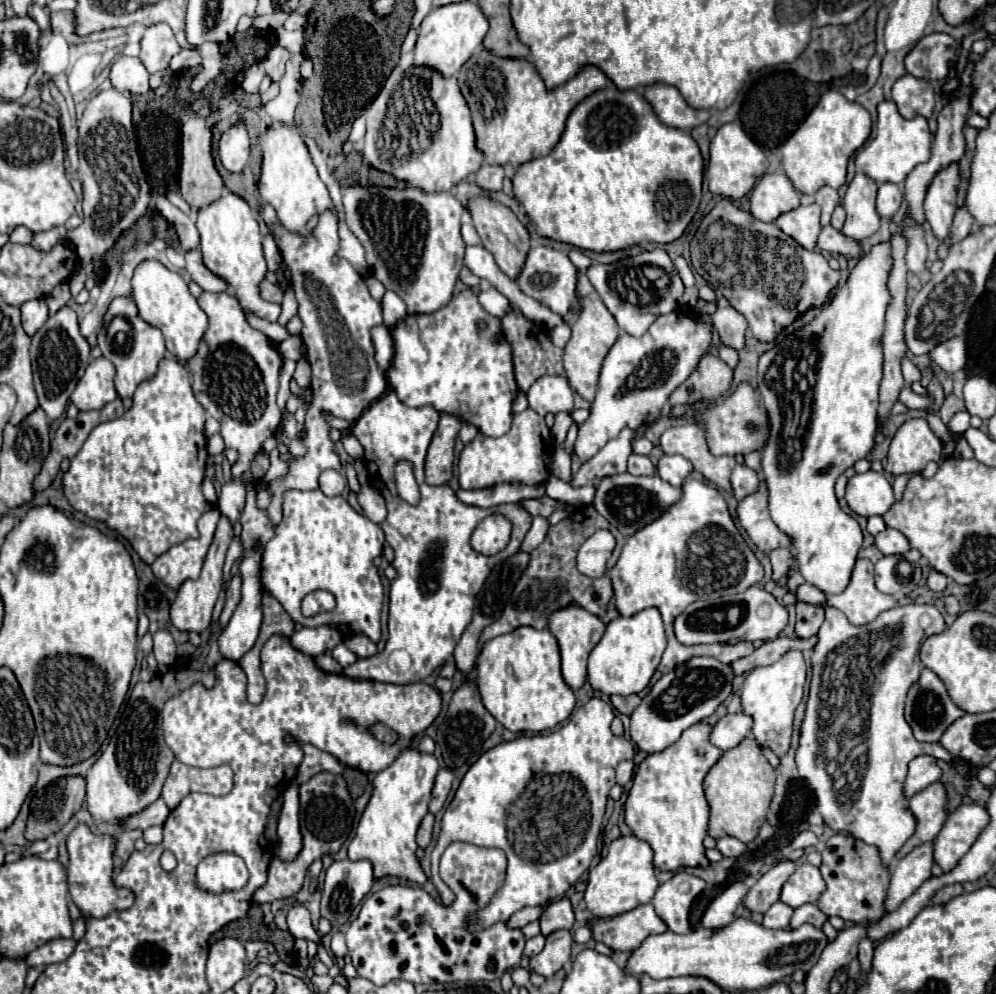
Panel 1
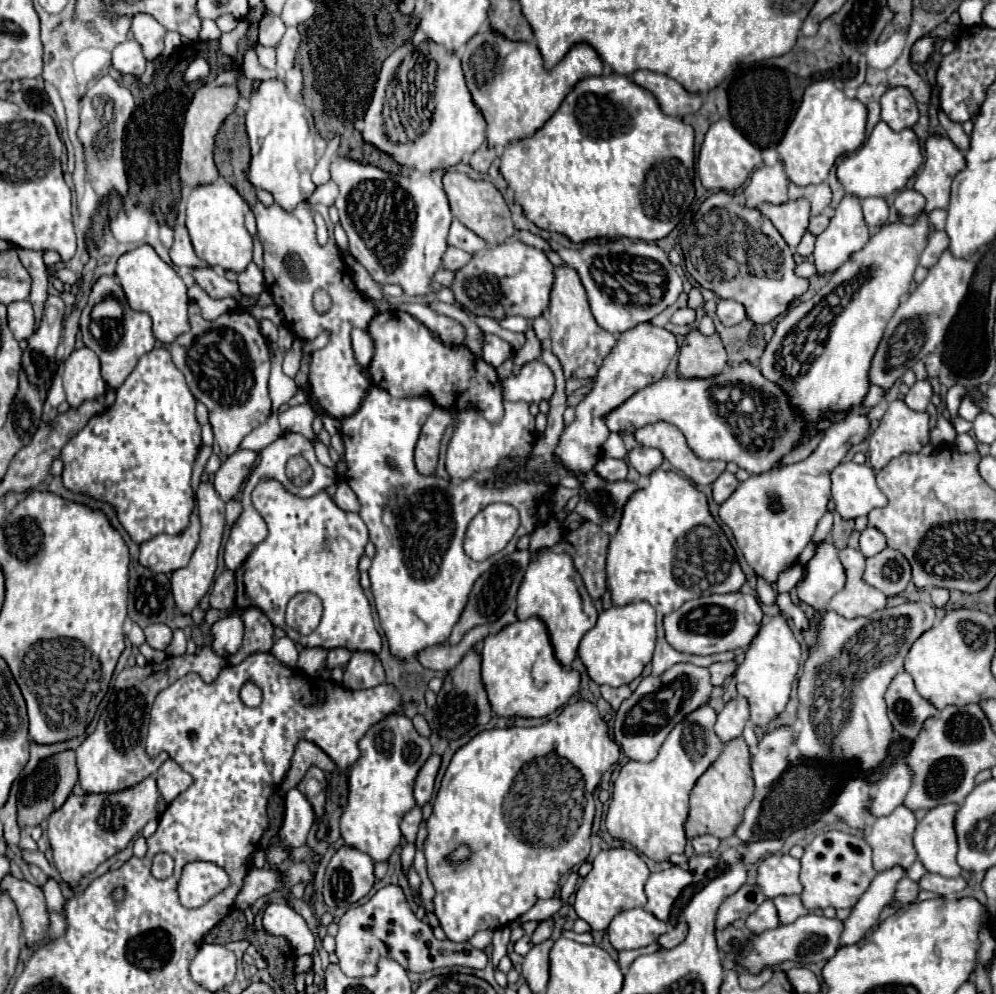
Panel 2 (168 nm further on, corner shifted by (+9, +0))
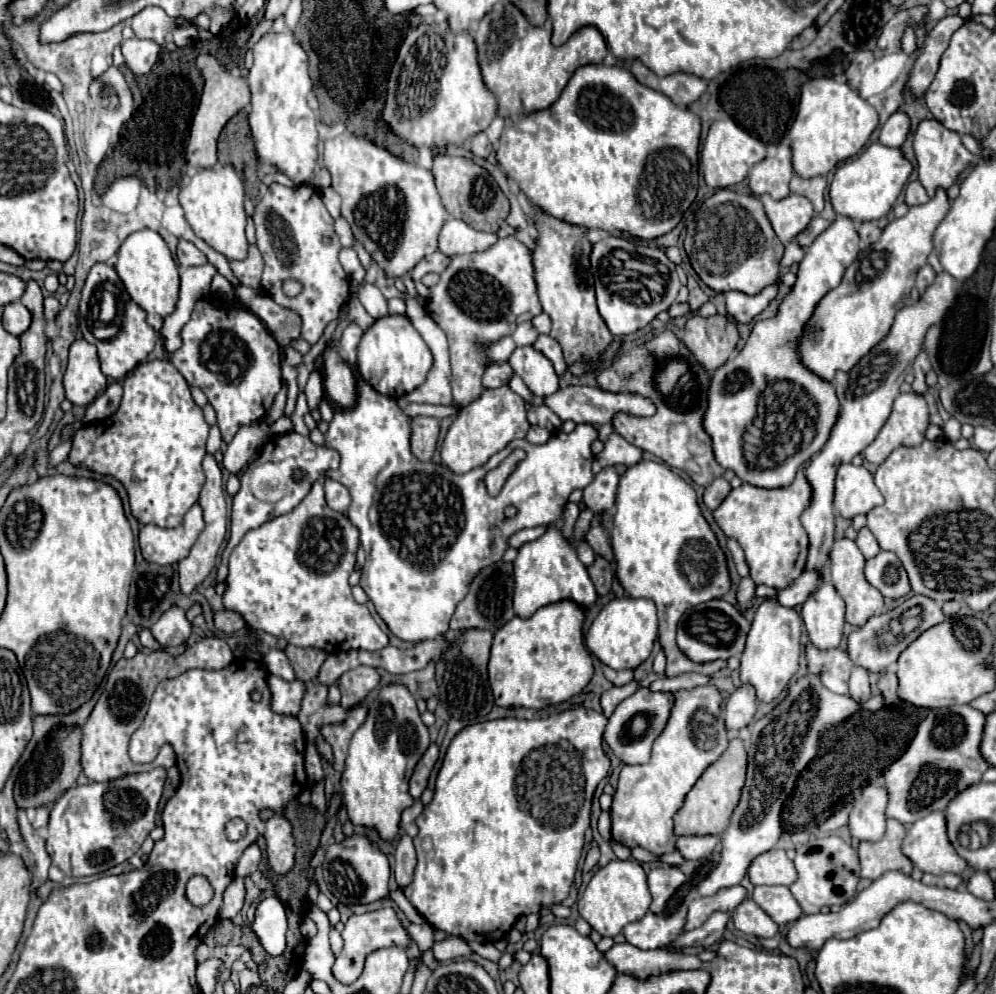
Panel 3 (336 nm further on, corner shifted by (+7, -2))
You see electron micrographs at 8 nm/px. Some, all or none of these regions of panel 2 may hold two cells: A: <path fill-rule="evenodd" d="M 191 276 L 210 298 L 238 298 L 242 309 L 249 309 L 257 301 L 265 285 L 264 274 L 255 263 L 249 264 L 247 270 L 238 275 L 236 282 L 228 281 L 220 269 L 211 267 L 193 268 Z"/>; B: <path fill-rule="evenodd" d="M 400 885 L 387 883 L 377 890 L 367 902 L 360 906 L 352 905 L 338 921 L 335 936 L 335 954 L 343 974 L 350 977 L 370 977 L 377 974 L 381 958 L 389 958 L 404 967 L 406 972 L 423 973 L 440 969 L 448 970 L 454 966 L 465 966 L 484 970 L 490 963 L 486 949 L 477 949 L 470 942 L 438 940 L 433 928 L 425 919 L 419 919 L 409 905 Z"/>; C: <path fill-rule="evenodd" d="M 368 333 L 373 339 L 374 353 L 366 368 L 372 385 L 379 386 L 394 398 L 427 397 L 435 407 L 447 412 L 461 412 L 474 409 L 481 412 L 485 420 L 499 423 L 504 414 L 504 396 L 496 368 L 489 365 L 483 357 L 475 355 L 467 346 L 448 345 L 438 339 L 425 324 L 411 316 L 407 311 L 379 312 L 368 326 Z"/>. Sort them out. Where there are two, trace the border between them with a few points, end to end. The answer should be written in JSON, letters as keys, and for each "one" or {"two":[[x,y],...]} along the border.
{"A":{"two":[[237,282],[238,289],[243,295],[256,297]]},"B":"one","C":"one"}

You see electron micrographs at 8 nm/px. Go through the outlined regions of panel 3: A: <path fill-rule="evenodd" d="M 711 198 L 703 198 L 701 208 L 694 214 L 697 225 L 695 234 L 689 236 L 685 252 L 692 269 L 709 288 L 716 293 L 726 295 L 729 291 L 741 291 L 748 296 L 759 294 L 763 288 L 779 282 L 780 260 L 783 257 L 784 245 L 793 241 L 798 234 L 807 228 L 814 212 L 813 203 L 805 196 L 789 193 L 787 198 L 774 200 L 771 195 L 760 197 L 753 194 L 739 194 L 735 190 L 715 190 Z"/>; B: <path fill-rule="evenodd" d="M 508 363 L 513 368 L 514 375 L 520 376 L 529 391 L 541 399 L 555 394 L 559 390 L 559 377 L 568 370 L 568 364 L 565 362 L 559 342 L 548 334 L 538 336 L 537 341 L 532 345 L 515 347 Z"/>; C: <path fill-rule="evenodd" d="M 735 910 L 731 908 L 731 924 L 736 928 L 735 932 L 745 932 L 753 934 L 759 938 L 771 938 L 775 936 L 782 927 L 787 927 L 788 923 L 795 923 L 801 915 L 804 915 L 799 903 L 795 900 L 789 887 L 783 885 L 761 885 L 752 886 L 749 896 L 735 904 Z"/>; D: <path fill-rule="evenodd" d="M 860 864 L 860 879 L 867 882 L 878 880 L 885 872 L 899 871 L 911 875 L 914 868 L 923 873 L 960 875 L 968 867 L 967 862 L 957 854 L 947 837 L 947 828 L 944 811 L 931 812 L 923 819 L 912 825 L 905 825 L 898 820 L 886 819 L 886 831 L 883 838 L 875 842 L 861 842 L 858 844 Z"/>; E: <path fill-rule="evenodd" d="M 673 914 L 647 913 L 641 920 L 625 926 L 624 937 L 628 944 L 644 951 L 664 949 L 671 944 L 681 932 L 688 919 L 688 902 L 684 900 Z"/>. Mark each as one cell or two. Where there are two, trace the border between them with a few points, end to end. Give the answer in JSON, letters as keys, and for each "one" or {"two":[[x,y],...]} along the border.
{"A":{"two":[[760,197],[763,211],[774,233],[784,244]]},"B":{"two":[[531,346],[540,351],[550,361],[558,377]]},"C":{"two":[[748,896],[765,912],[781,927]]},"D":{"two":[[907,828],[900,850],[915,867]]},"E":"one"}

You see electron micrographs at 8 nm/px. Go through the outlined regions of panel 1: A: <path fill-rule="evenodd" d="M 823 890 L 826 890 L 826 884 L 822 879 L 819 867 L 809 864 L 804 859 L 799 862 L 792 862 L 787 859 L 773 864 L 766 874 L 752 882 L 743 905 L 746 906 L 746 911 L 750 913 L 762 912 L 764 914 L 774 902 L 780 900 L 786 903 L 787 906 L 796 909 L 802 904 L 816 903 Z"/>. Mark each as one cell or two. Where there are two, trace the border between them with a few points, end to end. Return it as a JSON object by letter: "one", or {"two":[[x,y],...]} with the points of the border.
{"A":{"two":[[798,862],[781,886],[779,899]]}}

